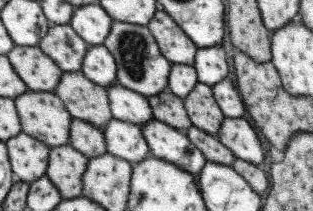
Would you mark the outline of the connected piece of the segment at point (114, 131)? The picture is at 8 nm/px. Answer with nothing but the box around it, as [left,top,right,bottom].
[102,118,149,163]

